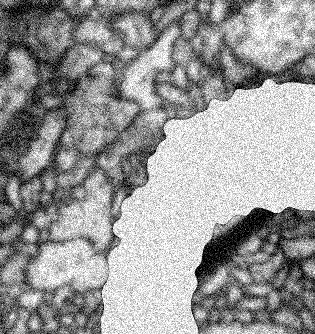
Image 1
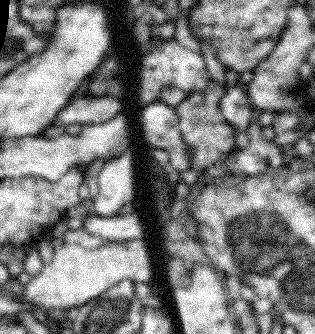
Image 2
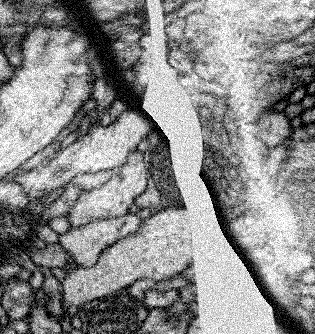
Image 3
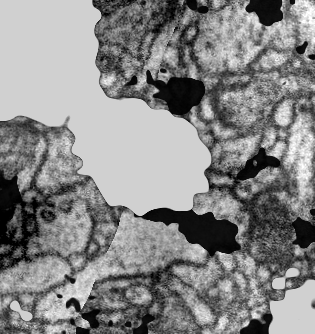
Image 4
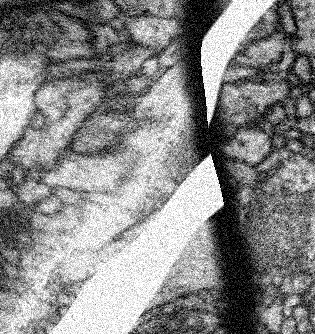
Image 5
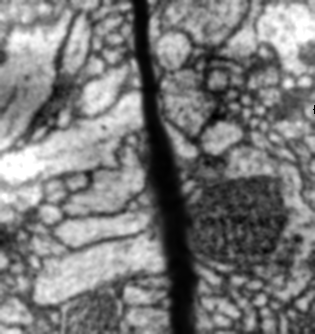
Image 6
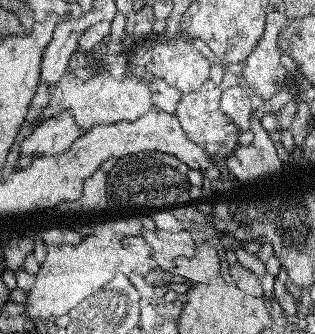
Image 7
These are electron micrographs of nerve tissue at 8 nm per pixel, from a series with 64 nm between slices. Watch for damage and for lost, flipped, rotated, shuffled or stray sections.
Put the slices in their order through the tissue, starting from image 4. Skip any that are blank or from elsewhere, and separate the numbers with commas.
4, 1, 5, 3, 6, 7, 2

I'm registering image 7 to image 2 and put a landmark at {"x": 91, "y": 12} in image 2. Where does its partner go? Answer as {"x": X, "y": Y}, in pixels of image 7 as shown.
{"x": 19, "y": 39}

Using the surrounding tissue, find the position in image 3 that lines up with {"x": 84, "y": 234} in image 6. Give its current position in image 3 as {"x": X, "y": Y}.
{"x": 92, "y": 238}

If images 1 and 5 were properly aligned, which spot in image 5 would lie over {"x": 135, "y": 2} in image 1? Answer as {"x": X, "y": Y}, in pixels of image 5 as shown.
{"x": 168, "y": 12}

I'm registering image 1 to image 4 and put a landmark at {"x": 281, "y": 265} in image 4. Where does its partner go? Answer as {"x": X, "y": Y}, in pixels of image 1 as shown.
{"x": 279, "y": 225}

